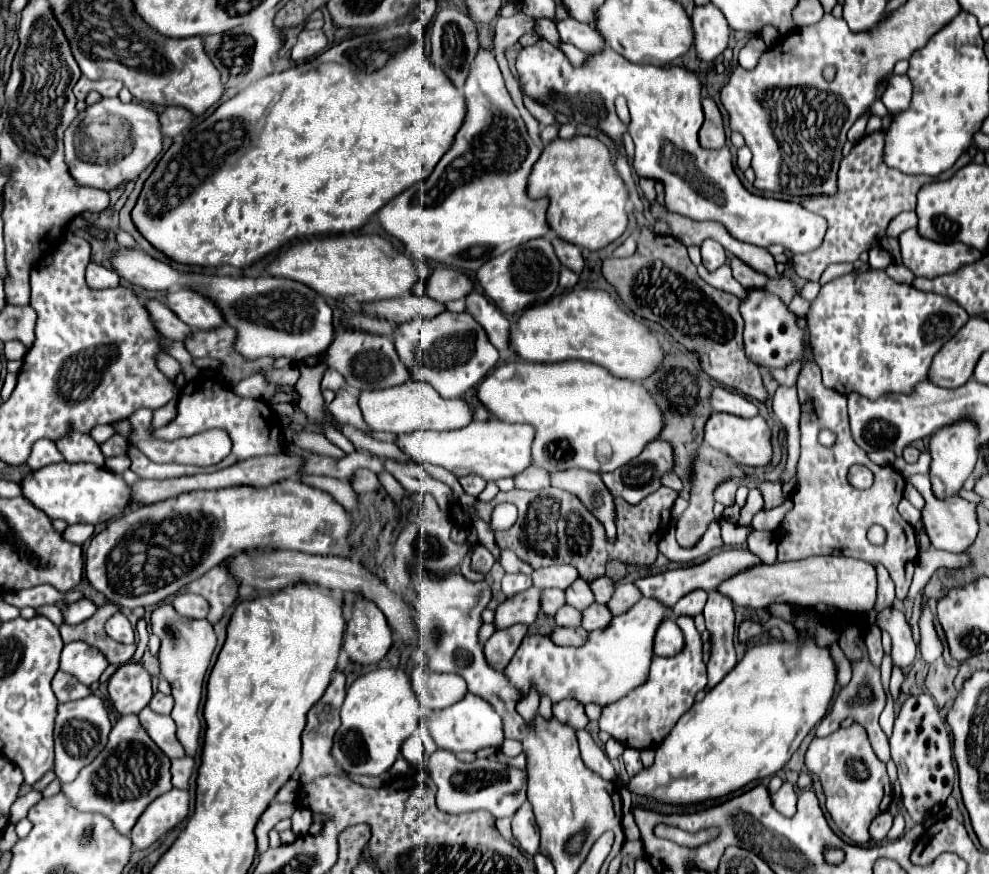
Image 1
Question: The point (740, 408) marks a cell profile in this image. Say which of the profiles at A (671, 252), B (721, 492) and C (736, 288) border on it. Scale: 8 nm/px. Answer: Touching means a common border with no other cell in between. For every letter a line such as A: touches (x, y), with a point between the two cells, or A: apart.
A: touches (736, 391)
B: apart
C: apart

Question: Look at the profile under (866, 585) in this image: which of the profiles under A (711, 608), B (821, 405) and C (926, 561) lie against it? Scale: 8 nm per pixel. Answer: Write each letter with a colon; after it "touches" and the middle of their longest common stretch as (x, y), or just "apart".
A: touches (727, 597)
B: touches (803, 558)
C: apart

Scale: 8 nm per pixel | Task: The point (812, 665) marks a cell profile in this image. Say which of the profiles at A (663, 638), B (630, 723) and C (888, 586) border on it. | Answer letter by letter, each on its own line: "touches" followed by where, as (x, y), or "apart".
A: apart
B: touches (673, 726)
C: apart

